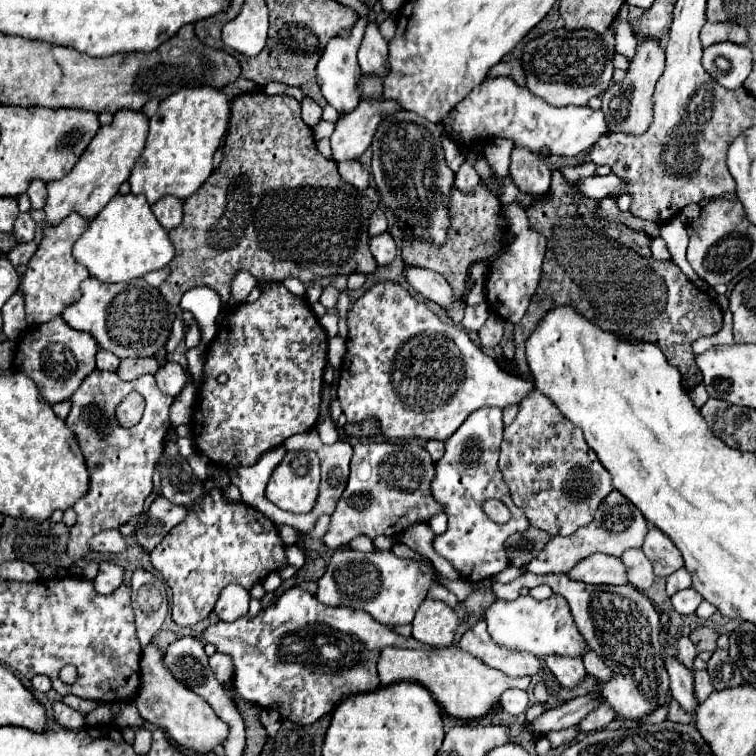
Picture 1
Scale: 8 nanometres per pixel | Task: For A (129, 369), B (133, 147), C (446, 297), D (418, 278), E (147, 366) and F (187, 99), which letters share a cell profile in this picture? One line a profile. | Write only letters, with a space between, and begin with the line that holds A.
A E
B
C D
F

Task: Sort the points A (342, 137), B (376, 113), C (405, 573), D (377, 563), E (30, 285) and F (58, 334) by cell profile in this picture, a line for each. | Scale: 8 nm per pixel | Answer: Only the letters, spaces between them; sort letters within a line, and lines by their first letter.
A B
C D
E
F

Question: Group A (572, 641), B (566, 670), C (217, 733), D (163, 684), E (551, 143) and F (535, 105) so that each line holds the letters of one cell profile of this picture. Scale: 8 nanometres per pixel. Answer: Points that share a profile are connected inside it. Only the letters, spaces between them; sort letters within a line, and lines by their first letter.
A
B
C D
E F

